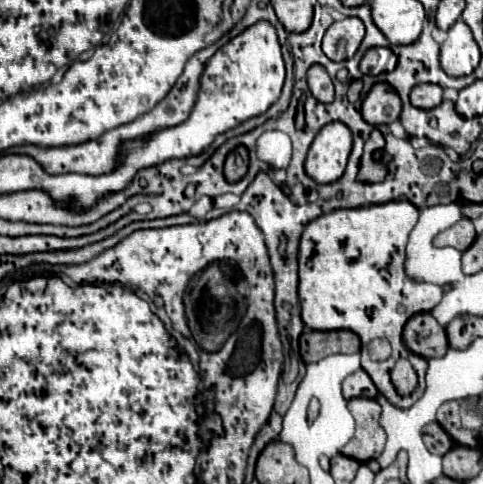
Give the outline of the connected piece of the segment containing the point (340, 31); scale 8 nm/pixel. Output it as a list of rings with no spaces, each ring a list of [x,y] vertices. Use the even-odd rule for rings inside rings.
[[[344,18],[340,22],[334,22],[322,40],[322,50],[330,60],[336,60],[336,42],[344,38],[346,40],[346,58],[352,58],[358,50],[362,38],[364,38],[364,24],[360,18]]]

